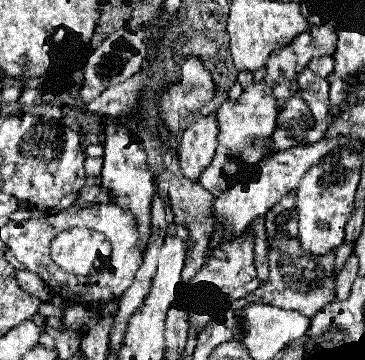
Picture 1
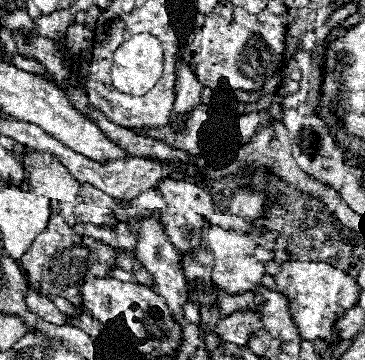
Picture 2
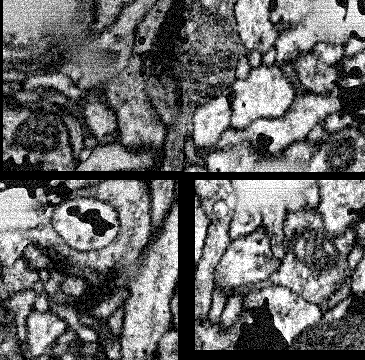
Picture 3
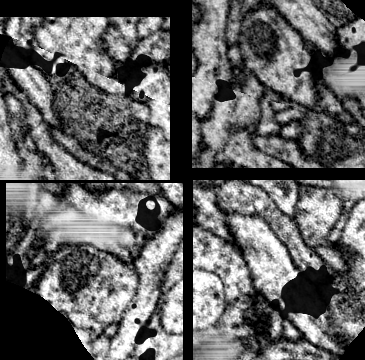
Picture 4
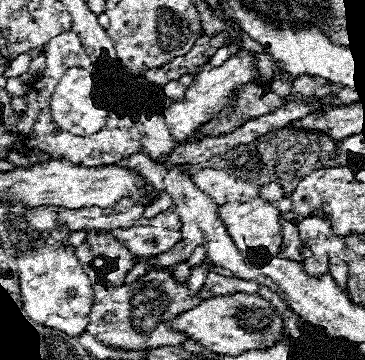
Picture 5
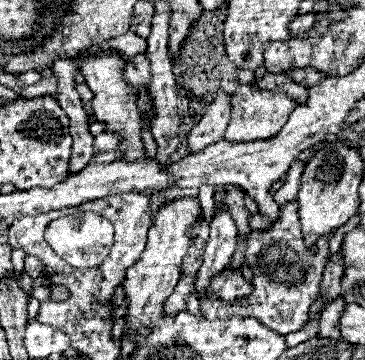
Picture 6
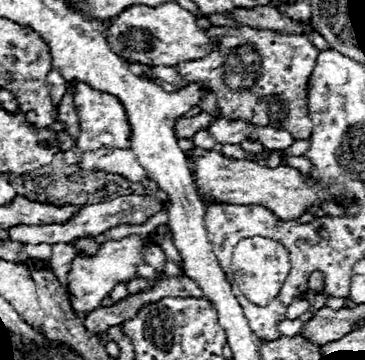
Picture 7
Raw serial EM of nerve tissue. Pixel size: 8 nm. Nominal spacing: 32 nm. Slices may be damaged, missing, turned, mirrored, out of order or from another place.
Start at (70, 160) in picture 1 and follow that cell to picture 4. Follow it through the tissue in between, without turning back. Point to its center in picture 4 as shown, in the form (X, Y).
(95, 289)

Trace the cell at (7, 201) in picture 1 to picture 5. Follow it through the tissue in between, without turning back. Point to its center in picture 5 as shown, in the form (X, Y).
(95, 4)

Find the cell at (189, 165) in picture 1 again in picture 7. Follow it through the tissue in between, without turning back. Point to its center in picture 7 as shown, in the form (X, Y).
(120, 160)

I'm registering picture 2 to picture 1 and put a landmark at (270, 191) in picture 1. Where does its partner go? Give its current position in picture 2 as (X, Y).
(153, 261)

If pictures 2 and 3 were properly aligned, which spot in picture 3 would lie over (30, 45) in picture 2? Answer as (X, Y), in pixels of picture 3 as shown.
(96, 331)

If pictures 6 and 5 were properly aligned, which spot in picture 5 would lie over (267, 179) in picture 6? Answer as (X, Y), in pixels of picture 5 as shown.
(226, 261)

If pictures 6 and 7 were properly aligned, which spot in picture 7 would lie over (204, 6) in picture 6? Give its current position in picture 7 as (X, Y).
(8, 195)

